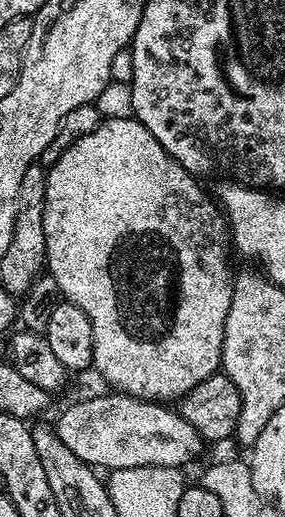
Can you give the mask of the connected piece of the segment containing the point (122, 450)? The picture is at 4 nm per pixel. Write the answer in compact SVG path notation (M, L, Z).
M119 391L109 394L74 402L54 422L60 441L87 465L101 465L104 471L138 466L180 469L201 453L203 438L177 410L161 402L142 400Z

